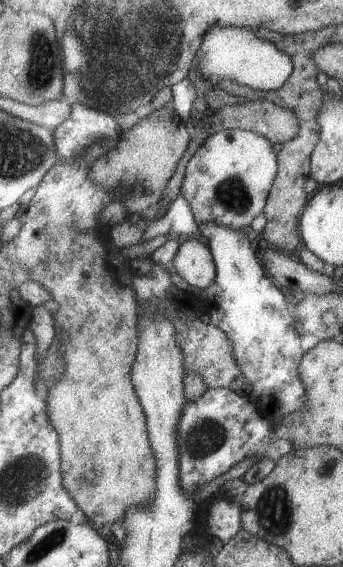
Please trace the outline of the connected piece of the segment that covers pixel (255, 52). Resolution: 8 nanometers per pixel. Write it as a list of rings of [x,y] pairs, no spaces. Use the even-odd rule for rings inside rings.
[[[219,28],[207,33],[202,48],[197,51],[195,64],[190,72],[189,78],[193,79],[194,85],[198,90],[198,99],[192,112],[192,122],[195,127],[195,135],[189,145],[188,151],[180,160],[180,166],[175,176],[169,181],[166,188],[166,199],[172,202],[179,196],[179,188],[182,188],[183,177],[186,175],[186,168],[197,149],[204,143],[210,135],[206,129],[204,118],[207,113],[211,113],[211,108],[206,99],[206,92],[220,86],[221,79],[231,79],[241,85],[249,85],[254,89],[272,91],[281,88],[287,80],[291,78],[294,71],[294,64],[289,55],[281,50],[275,43],[261,39],[257,36],[253,28]]]

